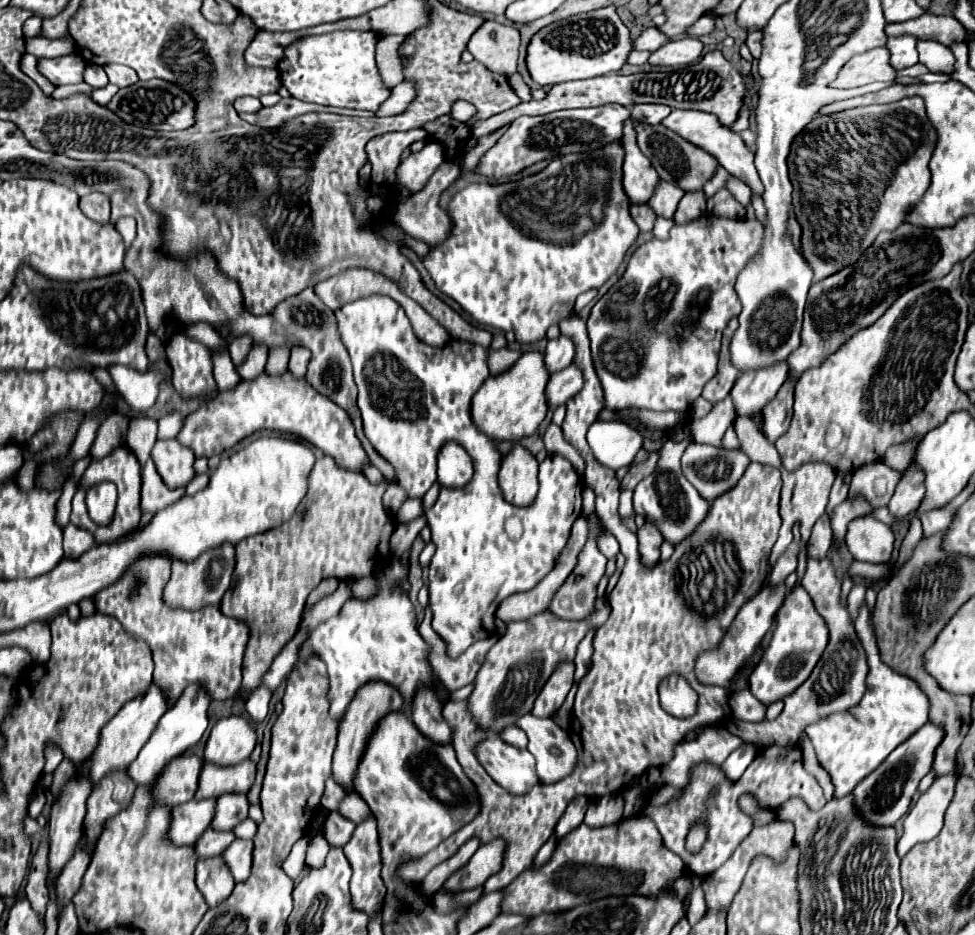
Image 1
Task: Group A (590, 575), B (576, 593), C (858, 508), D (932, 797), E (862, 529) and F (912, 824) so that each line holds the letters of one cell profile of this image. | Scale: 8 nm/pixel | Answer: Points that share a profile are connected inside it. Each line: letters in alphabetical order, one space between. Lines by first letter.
A B
C
D F
E

